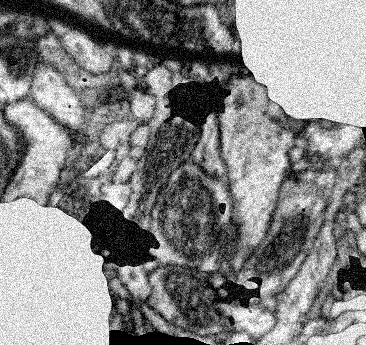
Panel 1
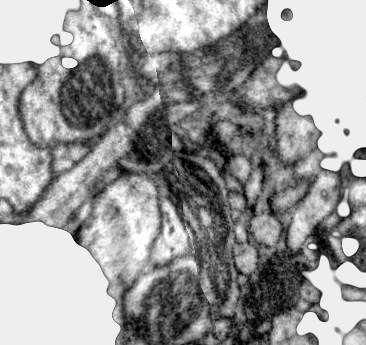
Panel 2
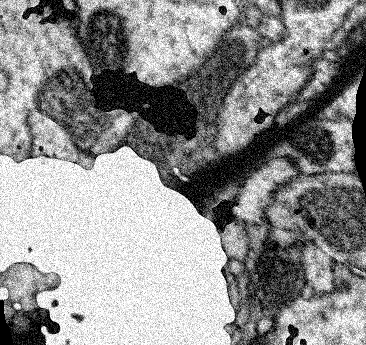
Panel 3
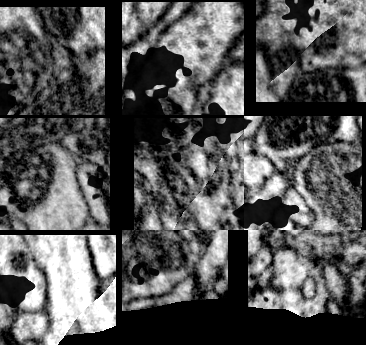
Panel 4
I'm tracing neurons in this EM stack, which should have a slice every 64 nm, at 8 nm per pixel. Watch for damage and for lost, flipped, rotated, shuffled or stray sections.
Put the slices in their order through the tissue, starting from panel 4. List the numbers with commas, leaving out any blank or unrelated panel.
4, 3, 2, 1

